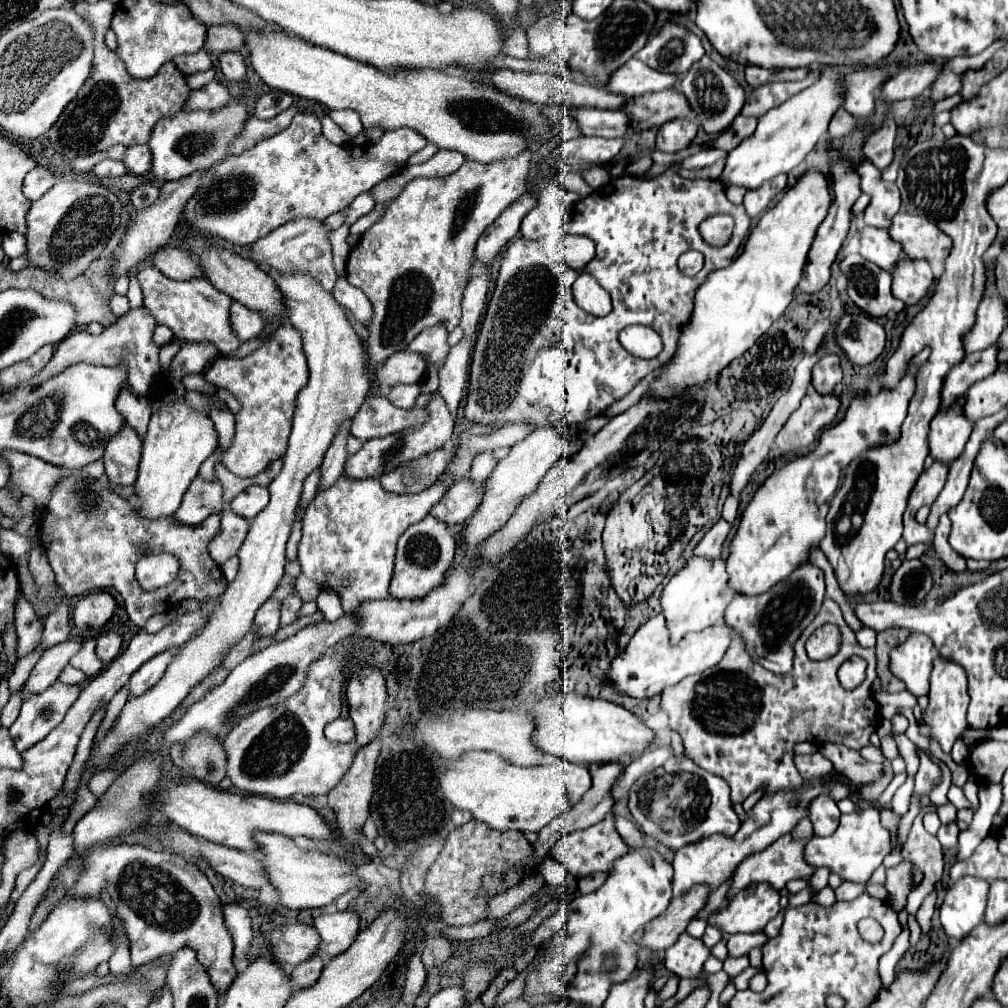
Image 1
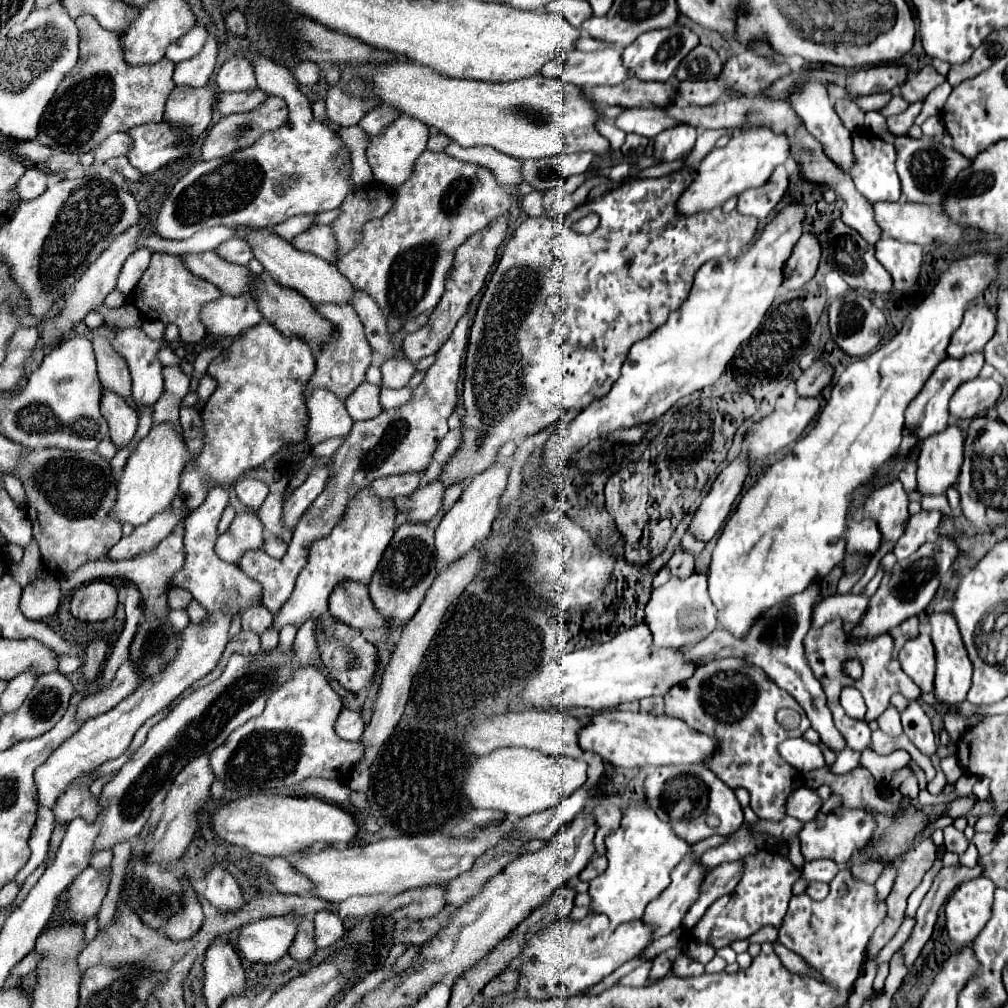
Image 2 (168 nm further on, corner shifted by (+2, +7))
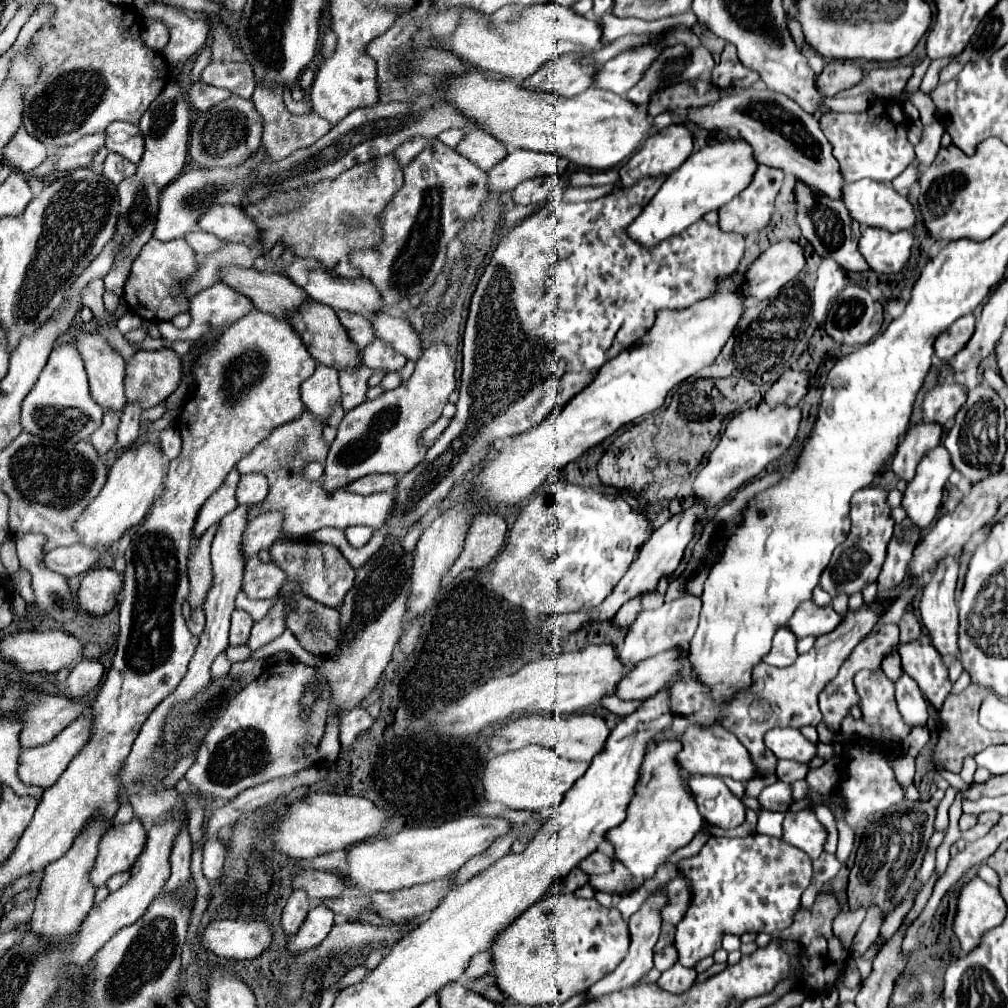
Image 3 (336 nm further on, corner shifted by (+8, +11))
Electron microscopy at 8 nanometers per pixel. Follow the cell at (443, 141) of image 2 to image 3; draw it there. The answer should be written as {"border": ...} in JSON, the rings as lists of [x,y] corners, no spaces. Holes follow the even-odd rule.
{"border":[[[448,129],[448,131],[440,133],[436,139],[442,141],[444,145],[448,145],[448,147],[456,147],[462,137],[464,137],[464,131],[462,129]]]}

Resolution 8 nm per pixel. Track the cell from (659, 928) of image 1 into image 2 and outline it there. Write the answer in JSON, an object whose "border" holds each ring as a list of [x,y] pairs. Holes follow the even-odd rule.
{"border":[[[588,913],[584,919],[574,921],[570,917],[560,917],[550,927],[544,927],[524,943],[522,965],[520,965],[520,983],[526,987],[526,997],[544,1001],[544,999],[566,999],[580,995],[592,985],[600,983],[606,975],[616,971],[620,965],[636,957],[650,941],[652,929],[640,919],[618,925],[606,939],[609,919],[600,913]]]}

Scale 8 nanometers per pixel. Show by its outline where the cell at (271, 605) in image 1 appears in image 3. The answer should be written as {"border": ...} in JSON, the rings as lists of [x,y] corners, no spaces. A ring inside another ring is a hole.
{"border":[[[236,609],[232,613],[232,627],[230,627],[230,645],[242,645],[248,641],[250,637],[250,629],[252,629],[254,621],[246,611]]]}

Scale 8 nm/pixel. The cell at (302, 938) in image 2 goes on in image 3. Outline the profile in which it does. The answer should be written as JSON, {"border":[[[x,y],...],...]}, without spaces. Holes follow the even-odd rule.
{"border":[[[294,891],[294,893],[290,895],[284,911],[282,911],[282,929],[284,929],[284,933],[286,933],[288,937],[292,937],[292,935],[298,933],[298,929],[300,929],[300,925],[304,923],[308,911],[310,911],[310,903],[308,903],[306,893]]]}

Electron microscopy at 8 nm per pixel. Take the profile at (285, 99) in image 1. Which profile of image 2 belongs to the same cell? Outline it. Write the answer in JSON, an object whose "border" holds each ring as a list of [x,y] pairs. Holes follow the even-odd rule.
{"border":[[[260,89],[248,91],[248,93],[220,93],[216,99],[216,109],[220,115],[230,115],[230,113],[242,113],[242,111],[252,111],[258,107],[268,95]]]}

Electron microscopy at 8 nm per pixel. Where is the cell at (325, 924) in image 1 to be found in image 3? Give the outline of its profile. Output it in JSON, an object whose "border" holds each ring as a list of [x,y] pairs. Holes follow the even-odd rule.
{"border":[[[324,905],[312,907],[306,921],[300,927],[300,931],[294,937],[290,937],[288,949],[306,951],[306,949],[318,947],[328,937],[332,923],[334,923],[334,913],[330,909],[326,909]]]}

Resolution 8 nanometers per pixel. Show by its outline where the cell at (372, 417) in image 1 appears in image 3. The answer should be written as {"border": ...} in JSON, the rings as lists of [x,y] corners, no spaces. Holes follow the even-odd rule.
{"border":[[[356,367],[356,369],[342,369],[340,371],[340,389],[342,389],[342,407],[344,411],[352,411],[360,403],[366,401],[368,391],[368,377],[374,371],[371,368]]]}

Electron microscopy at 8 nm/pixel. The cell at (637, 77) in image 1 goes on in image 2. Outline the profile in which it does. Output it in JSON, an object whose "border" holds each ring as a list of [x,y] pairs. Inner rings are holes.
{"border":[[[602,49],[594,53],[568,51],[542,67],[544,77],[554,77],[566,85],[596,87],[618,85],[630,77],[622,63],[622,53],[616,49]]]}

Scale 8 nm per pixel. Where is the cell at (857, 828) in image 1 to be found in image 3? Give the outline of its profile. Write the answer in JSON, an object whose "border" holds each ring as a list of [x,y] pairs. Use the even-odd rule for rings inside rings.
{"border":[[[812,809],[786,813],[784,817],[784,837],[788,845],[794,845],[808,853],[810,859],[816,859],[824,851],[826,827],[816,819]]]}

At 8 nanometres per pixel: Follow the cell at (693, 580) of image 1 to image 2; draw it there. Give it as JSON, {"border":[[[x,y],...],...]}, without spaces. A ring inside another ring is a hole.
{"border":[[[694,573],[688,579],[670,579],[666,585],[658,587],[648,605],[644,623],[652,633],[652,641],[656,647],[670,647],[670,649],[688,649],[708,637],[716,629],[716,607],[708,597],[708,579],[704,573]]]}

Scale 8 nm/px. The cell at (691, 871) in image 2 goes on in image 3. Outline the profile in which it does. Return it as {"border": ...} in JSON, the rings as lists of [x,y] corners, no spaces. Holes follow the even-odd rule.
{"border":[[[660,885],[656,891],[652,891],[648,895],[648,899],[642,903],[642,907],[630,917],[630,951],[628,951],[626,959],[612,973],[608,973],[606,977],[602,977],[598,983],[594,983],[588,989],[588,999],[612,993],[614,989],[622,989],[626,985],[634,985],[634,981],[638,983],[654,967],[654,963],[652,963],[652,957],[654,957],[652,947],[656,945],[656,941],[660,937],[660,927],[662,927],[662,915],[660,913],[662,913],[664,905],[668,903],[668,897],[664,895],[664,887],[666,885]]]}

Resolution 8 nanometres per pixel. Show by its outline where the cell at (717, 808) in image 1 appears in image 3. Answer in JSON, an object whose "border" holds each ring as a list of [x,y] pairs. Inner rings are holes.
{"border":[[[688,775],[686,783],[706,823],[722,829],[734,829],[744,821],[746,807],[738,797],[730,793],[722,779],[706,775]]]}

